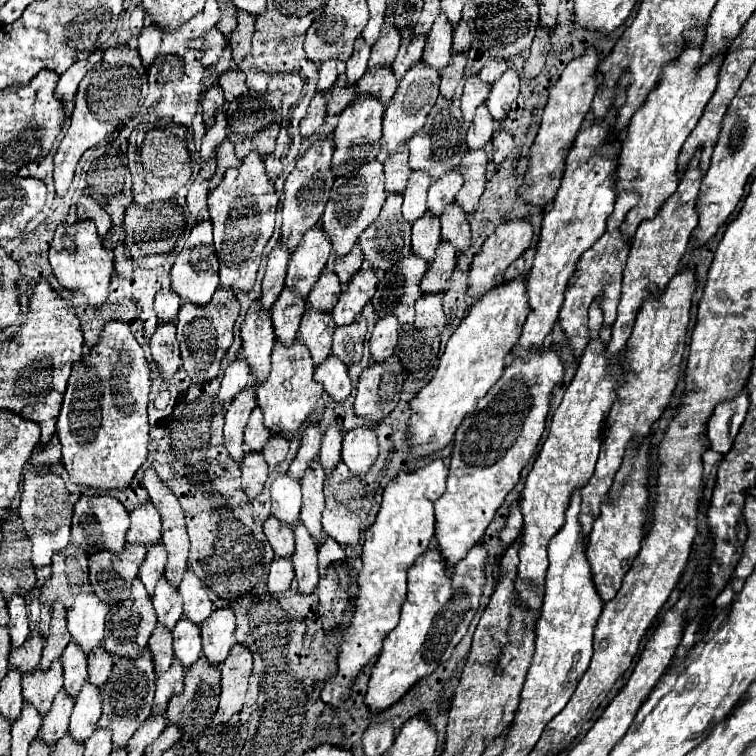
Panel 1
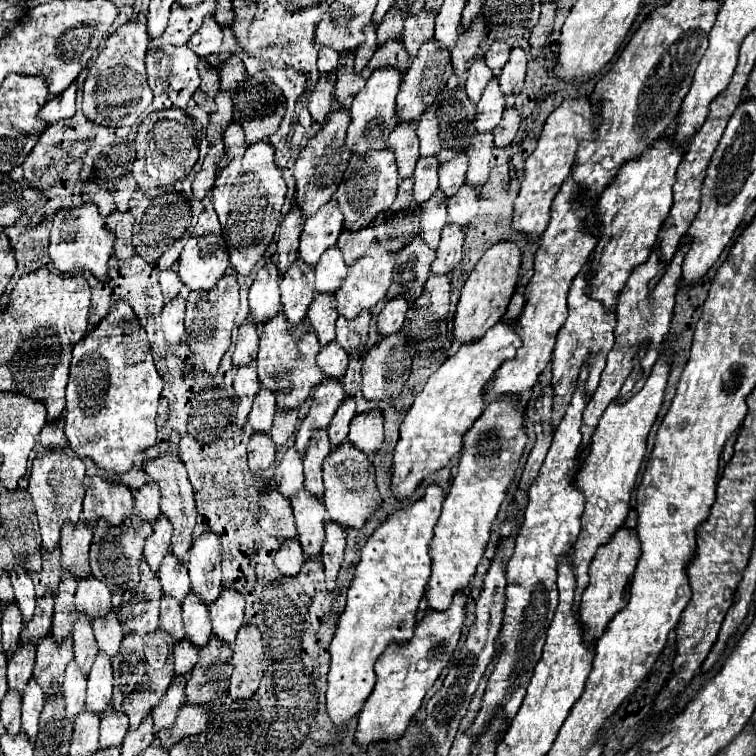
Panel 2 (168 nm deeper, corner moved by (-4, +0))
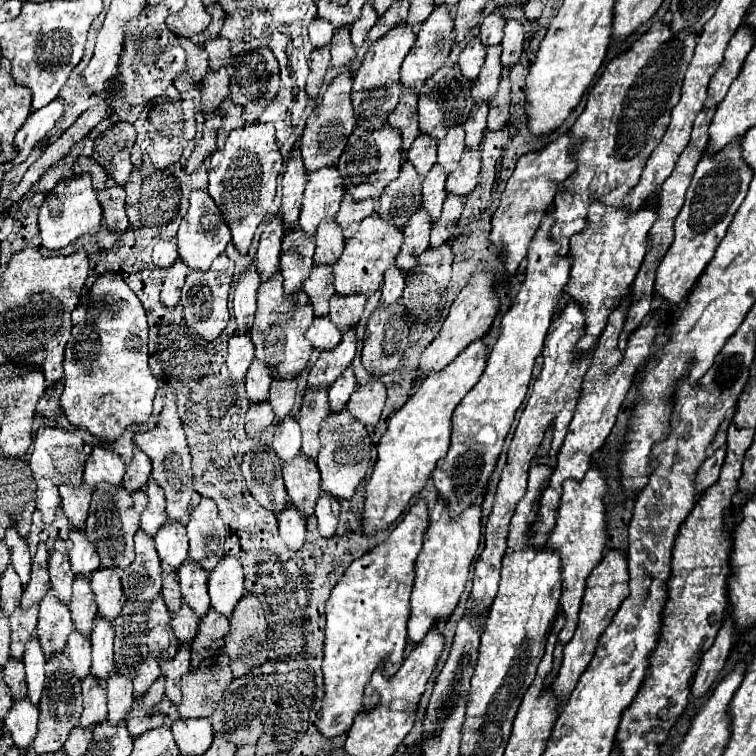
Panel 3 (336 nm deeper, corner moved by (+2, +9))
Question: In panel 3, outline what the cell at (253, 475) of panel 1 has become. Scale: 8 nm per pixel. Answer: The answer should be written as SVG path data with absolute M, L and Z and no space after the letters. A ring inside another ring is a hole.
M270 404L262 406L250 406L246 414L246 434L248 438L260 438L262 432L266 432L274 424L274 412L270 410Z

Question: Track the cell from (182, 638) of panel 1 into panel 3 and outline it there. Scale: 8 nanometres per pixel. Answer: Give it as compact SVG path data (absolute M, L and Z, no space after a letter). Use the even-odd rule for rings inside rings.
M188 560L182 564L182 570L178 570L178 578L184 602L194 610L198 618L202 618L210 608L210 598L206 590L208 574L200 566L194 566L194 562Z

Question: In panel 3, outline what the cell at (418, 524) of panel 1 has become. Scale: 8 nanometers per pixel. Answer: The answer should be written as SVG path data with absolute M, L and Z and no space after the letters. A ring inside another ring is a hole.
M420 498L410 506L404 520L396 524L384 542L348 566L326 602L328 622L322 662L324 700L318 722L318 730L324 736L338 736L346 732L358 712L372 708L374 702L378 702L378 698L364 698L364 688L380 662L384 662L386 676L390 676L404 660L414 562L422 550L428 520L430 516L426 500Z

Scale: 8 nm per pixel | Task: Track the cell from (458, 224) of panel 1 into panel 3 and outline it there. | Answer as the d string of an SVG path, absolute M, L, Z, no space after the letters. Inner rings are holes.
M466 152L458 164L458 170L448 174L446 192L456 194L460 198L466 198L476 188L478 170L480 170L480 154Z

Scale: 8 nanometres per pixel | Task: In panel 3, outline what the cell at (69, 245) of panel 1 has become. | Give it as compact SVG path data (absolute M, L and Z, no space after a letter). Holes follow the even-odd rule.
M74 176L70 184L60 182L54 190L50 190L44 198L44 204L38 214L38 226L42 244L48 250L62 250L74 240L78 240L82 234L92 234L102 224L102 206L96 200L96 190L92 188L90 176Z

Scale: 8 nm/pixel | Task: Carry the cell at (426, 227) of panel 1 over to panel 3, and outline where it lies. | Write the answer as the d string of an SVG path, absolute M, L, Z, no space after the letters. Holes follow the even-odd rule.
M434 164L430 174L422 180L422 208L428 212L432 222L440 218L440 210L446 198L444 182L446 182L446 174L438 164Z

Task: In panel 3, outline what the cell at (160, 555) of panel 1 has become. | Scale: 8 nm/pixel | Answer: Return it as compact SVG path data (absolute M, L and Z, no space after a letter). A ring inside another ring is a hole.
M150 478L148 486L146 486L146 494L148 494L148 506L142 514L142 520L140 520L140 528L150 536L154 538L156 532L164 526L164 522L168 520L166 516L166 500L164 500L164 492L162 488Z

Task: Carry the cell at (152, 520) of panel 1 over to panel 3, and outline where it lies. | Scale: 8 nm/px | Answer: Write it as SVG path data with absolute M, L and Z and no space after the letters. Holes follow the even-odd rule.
M136 450L134 458L130 460L128 468L126 468L126 474L124 474L124 486L126 490L132 494L132 492L138 492L138 490L146 490L146 482L152 474L152 464L150 464L150 458L146 454L142 454L140 450Z

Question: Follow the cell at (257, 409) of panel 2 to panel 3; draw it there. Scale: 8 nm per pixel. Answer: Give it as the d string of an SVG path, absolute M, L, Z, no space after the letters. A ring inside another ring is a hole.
M252 362L250 370L246 374L246 392L250 404L262 404L268 400L268 390L270 390L270 372L268 366L262 366L262 362Z

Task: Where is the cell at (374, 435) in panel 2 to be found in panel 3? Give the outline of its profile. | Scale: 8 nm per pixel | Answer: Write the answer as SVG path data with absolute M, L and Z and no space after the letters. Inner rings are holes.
M374 380L362 388L358 386L350 396L350 402L346 408L360 424L364 424L366 428L374 428L380 420L384 400L386 400L386 386Z

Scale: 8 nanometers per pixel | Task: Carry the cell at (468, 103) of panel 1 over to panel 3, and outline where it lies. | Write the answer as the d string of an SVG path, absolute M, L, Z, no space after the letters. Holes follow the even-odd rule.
M472 38L464 46L464 50L458 58L458 66L468 82L474 82L478 78L478 72L484 64L484 58L486 58L486 48L482 46L482 42L478 42L478 38Z

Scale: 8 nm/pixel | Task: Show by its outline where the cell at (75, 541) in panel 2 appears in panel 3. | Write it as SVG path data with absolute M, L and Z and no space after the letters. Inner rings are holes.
M60 486L60 496L62 496L62 510L64 516L68 518L68 522L82 530L88 518L88 506L90 506L90 496L92 490L86 490L86 486L78 486L78 488L68 488L68 486Z

